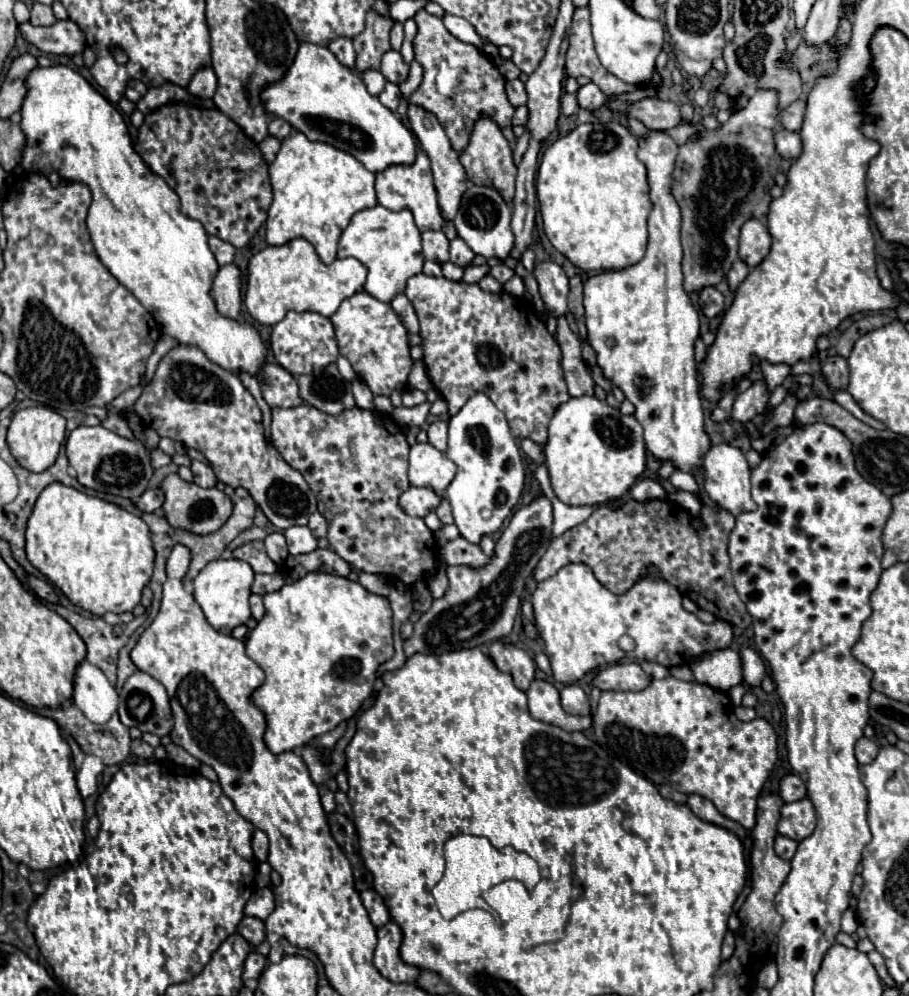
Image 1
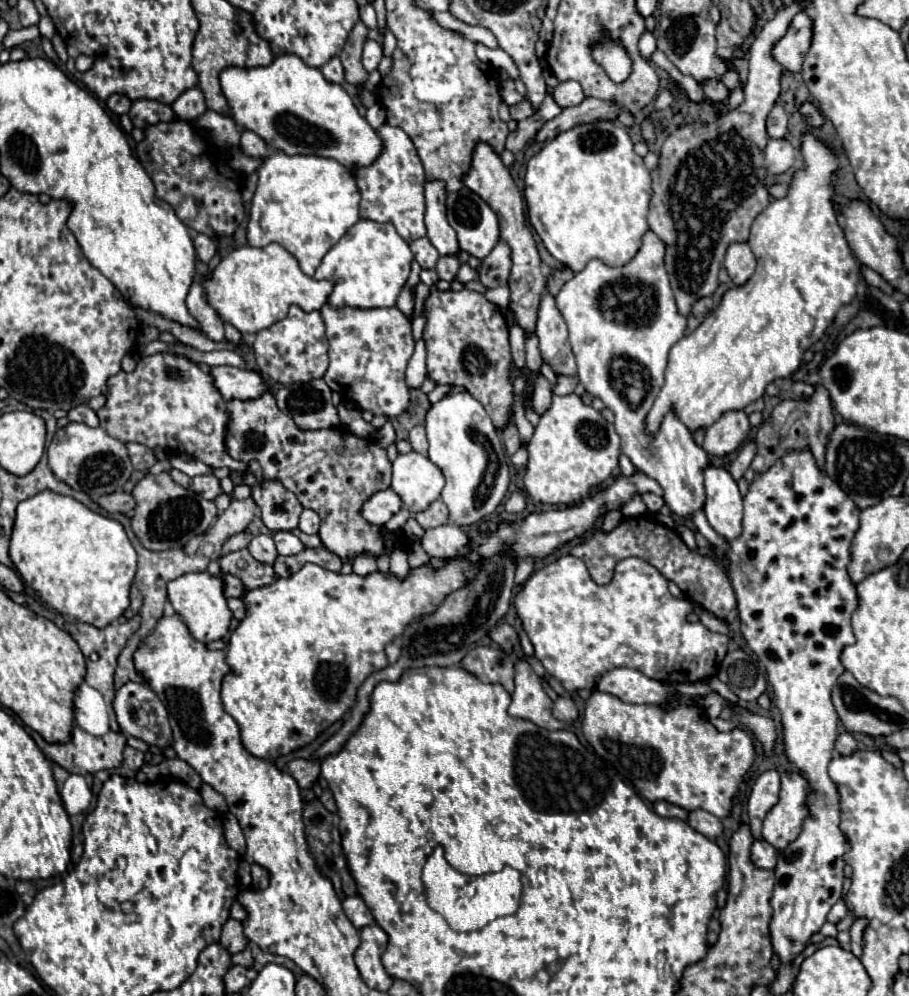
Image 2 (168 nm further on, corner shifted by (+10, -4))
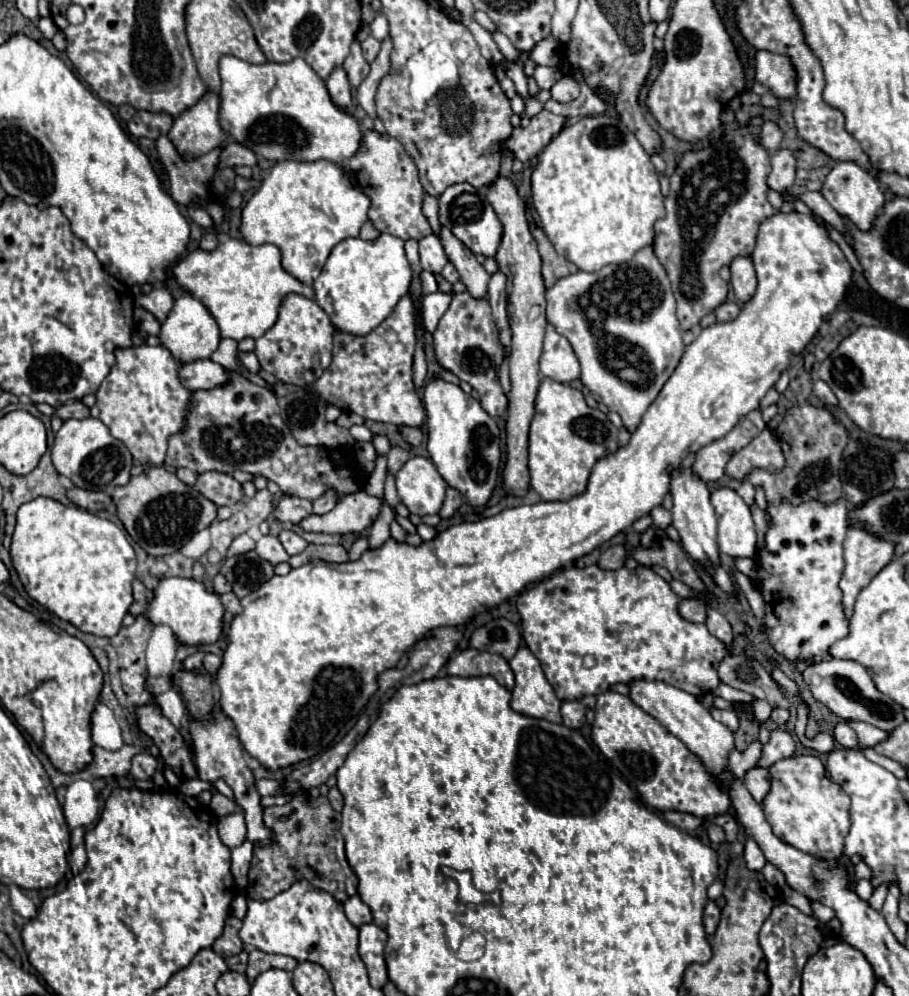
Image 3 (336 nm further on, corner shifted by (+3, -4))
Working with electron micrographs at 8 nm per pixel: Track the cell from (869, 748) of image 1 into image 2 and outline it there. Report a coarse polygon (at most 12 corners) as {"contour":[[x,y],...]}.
{"contour":[[841,732],[835,750],[849,756],[857,750],[857,742],[849,732]]}

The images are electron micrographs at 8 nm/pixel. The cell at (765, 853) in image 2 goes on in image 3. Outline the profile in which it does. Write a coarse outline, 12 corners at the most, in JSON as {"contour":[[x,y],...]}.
{"contour":[[752,838],[744,846],[750,870],[762,870],[766,864],[762,848]]}

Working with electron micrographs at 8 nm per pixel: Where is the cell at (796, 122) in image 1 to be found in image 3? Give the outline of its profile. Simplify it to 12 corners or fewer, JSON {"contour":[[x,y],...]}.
{"contour":[[766,120],[760,142],[768,152],[780,148],[782,128],[774,120]]}

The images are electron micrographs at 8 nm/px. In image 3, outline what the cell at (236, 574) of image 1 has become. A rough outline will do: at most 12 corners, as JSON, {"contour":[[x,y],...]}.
{"contour":[[162,578],[146,616],[186,646],[214,644],[224,604],[192,578]]}

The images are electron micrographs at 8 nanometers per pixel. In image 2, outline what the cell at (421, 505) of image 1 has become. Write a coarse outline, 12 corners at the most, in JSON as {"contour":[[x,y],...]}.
{"contour":[[391,488],[379,490],[361,506],[369,524],[383,526],[401,508]]}

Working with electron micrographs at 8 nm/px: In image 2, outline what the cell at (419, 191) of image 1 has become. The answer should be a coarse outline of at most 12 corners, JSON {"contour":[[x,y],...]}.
{"contour":[[383,124],[355,170],[365,220],[425,236],[425,172],[401,128]]}

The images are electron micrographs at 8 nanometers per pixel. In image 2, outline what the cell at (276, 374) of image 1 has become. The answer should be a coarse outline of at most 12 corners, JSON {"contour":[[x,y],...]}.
{"contour":[[213,366],[213,386],[225,400],[267,392],[253,370]]}

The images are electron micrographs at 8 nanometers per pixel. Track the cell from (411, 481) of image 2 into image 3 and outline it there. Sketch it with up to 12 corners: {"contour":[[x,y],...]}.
{"contour":[[412,456],[396,472],[402,504],[438,514],[446,480],[430,458]]}

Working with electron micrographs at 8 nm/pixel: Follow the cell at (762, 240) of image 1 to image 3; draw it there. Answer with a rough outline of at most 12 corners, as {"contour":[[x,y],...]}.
{"contour":[[750,256],[730,262],[732,288],[740,302],[754,296],[756,272]]}

